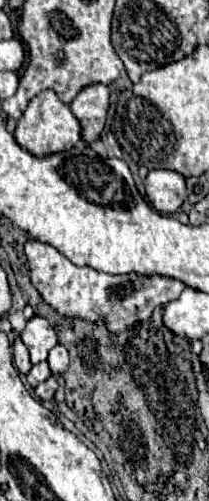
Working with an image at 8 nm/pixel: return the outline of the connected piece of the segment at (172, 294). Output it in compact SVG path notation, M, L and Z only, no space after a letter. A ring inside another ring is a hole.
M39 241L25 243L25 255L29 259L31 283L57 313L67 317L79 315L85 321L103 323L111 333L123 331L123 325L131 327L137 321L149 319L155 307L167 305L183 291L183 283L177 279L167 279L159 275L141 277L135 273L109 275L91 267L77 267L55 247Z

